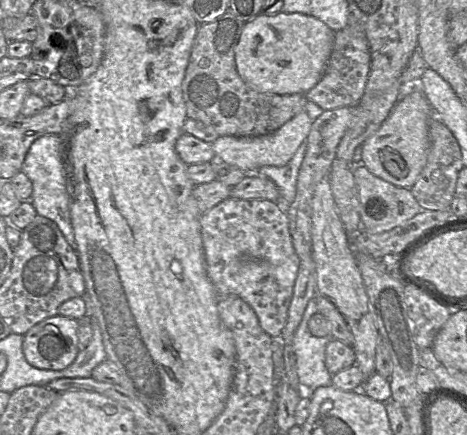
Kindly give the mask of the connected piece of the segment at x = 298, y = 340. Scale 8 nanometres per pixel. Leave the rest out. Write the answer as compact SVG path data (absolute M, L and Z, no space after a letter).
M312 298L306 306L292 341L299 384L308 393L318 387L332 385L332 375L325 365L325 351L327 344L333 338L331 336L315 337L310 333L308 321L315 313L317 308Z

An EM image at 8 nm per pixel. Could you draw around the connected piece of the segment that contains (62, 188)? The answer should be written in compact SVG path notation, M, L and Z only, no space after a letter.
M46 134L37 138L30 146L21 171L30 179L32 183L32 195L30 201L38 215L52 220L60 229L67 243L75 250L77 244L70 219L71 197L66 174L63 171L60 161L60 134Z

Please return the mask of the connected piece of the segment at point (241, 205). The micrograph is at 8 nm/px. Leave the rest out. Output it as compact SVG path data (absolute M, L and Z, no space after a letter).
M227 198L200 215L207 275L220 297L236 295L254 310L261 328L279 339L288 317L300 259L279 202Z

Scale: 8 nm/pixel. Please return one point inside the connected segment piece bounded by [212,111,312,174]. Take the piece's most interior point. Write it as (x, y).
(248, 153)

